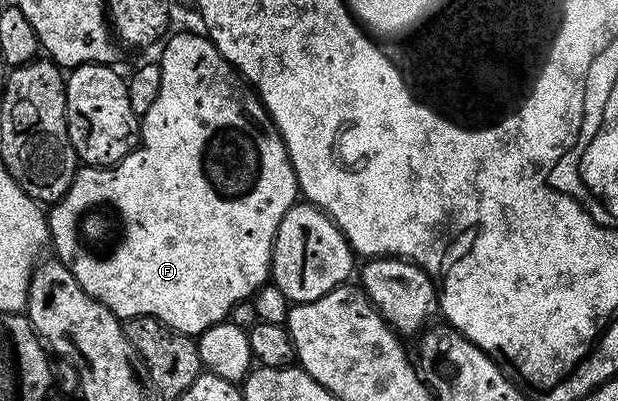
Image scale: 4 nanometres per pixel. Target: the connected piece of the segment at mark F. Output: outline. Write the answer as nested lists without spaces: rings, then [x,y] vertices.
[[[179,31],[171,40],[162,44],[163,56],[157,59],[161,69],[161,89],[157,101],[153,101],[149,113],[141,116],[141,142],[135,150],[113,167],[80,166],[75,173],[73,185],[49,211],[49,243],[59,262],[65,264],[69,273],[77,277],[77,285],[89,293],[101,305],[105,305],[120,320],[126,321],[138,315],[160,319],[182,335],[198,337],[205,329],[224,322],[238,302],[250,300],[255,292],[268,282],[271,274],[271,250],[275,234],[281,225],[281,217],[297,201],[295,170],[283,138],[275,128],[270,113],[263,107],[258,95],[245,82],[242,75],[219,52],[206,34],[194,35],[191,31]]]

